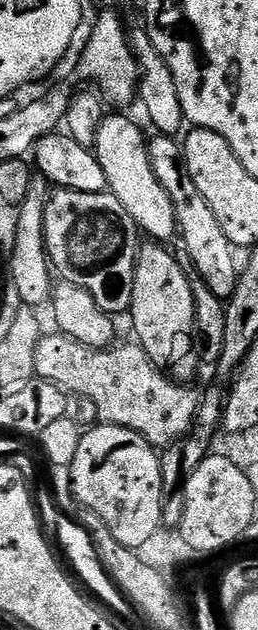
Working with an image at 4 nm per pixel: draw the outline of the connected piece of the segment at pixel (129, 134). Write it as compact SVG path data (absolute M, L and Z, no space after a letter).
M111 113L104 117L93 147L101 168L105 168L107 190L117 200L121 200L121 208L129 212L131 219L148 239L160 244L170 243L170 238L175 238L177 234L173 201L154 175L148 135L143 135L142 128L133 119L123 115L126 113Z

